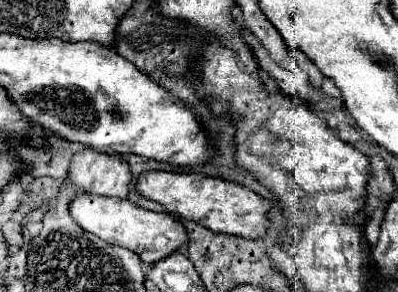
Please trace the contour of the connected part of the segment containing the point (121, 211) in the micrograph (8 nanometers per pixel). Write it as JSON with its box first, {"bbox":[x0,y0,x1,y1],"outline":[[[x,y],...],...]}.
{"bbox":[70,193,188,265],"outline":[[[90,193],[78,195],[70,205],[74,221],[88,233],[94,233],[96,237],[104,239],[106,243],[114,243],[120,247],[126,247],[142,257],[144,263],[154,265],[168,255],[180,251],[186,251],[188,245],[188,233],[184,225],[170,213],[156,213],[142,207],[132,205],[130,201],[120,201],[112,197],[98,197]]]}

